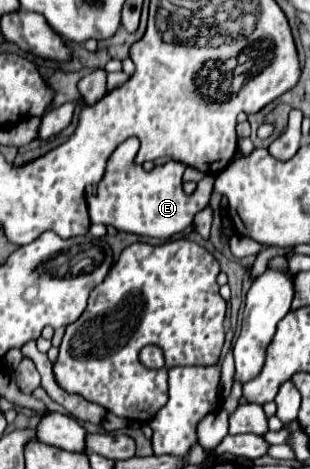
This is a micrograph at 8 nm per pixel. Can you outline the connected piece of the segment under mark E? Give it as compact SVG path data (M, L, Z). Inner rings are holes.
M130 137L111 155L107 163L105 181L99 183L97 193L87 197L91 223L113 225L117 231L135 233L153 239L171 239L181 233L187 225L193 223L193 217L209 205L213 193L213 177L207 175L197 183L197 189L187 195L183 191L183 173L185 165L167 161L155 165L151 171L145 171L141 165L135 165L134 159L140 148L136 137Z

